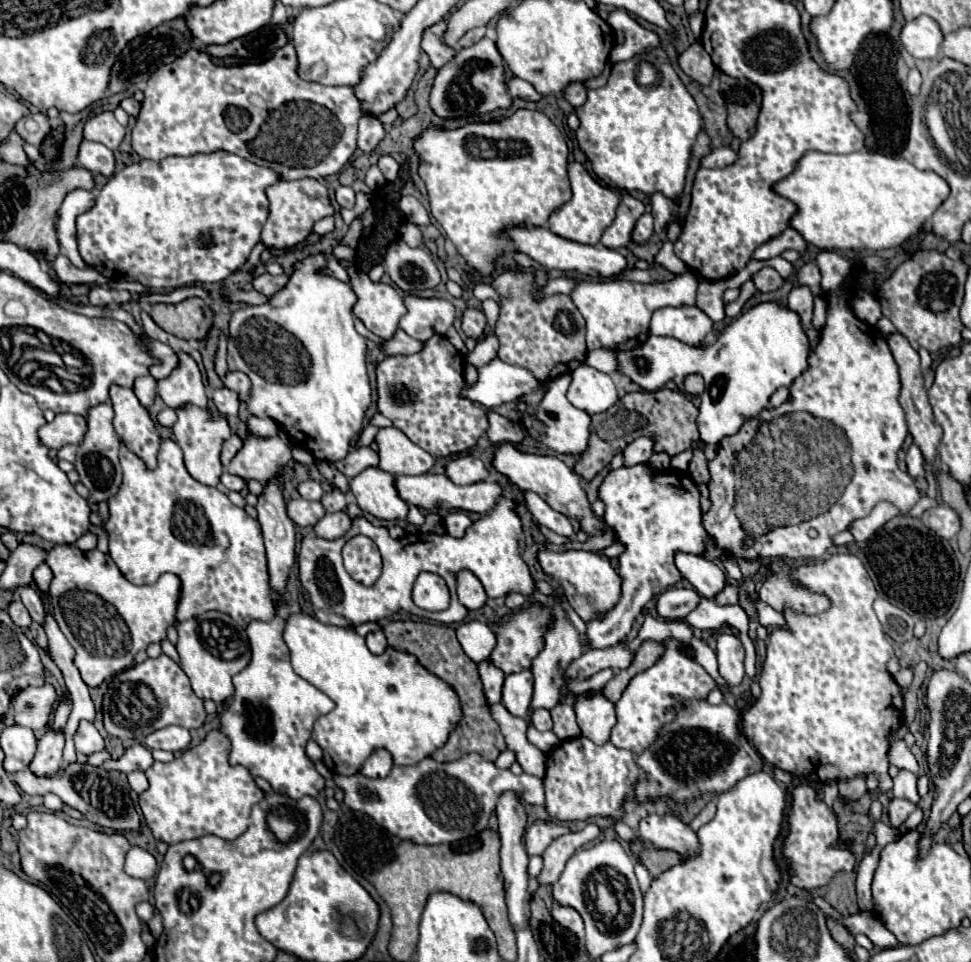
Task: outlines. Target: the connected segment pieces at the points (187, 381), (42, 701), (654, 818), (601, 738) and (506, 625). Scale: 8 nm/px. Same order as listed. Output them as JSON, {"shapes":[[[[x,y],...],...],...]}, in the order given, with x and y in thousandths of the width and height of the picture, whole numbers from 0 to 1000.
{"shapes":[[[[182,366],[182,380],[172,393],[162,397],[162,407],[174,424],[184,424],[193,418],[207,424],[215,422],[203,376],[191,366]]],[[[46,711],[42,715],[26,715],[13,726],[13,746],[20,755],[44,759],[50,751],[57,728],[59,719],[53,711]]],[[[670,846],[658,857],[660,871],[673,875],[677,881],[687,881],[697,886],[701,892],[718,892],[722,888],[720,871],[710,857],[701,854],[691,846]]],[[[598,721],[592,732],[594,751],[598,757],[598,763],[607,767],[613,773],[623,773],[629,767],[629,759],[635,751],[633,736],[627,728],[623,728],[619,721],[602,723]]],[[[541,630],[537,636],[530,636],[528,640],[520,642],[520,647],[512,653],[512,672],[506,678],[506,686],[512,694],[516,694],[520,701],[537,699],[541,694],[547,694],[549,684],[555,680],[557,669],[559,669],[559,659],[567,649],[567,638],[563,630],[551,632],[551,630]]]]}

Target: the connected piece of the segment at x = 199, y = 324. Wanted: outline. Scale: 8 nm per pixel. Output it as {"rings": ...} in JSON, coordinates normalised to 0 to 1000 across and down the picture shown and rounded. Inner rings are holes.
{"rings":[[[193,310],[184,316],[158,316],[156,331],[170,345],[191,351],[207,353],[219,337],[219,322],[207,310]]]}

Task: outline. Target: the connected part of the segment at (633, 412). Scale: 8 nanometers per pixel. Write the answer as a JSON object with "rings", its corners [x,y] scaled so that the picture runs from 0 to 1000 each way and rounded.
{"rings":[[[681,403],[675,407],[650,407],[640,414],[640,422],[631,422],[621,430],[609,432],[609,455],[605,468],[598,472],[598,476],[592,480],[590,491],[600,499],[607,501],[615,495],[615,491],[621,489],[621,484],[627,484],[629,476],[640,470],[644,464],[648,464],[656,453],[673,453],[675,457],[675,470],[689,470],[691,474],[712,466],[714,459],[720,457],[720,447],[716,441],[720,426],[716,420],[701,407]]]}

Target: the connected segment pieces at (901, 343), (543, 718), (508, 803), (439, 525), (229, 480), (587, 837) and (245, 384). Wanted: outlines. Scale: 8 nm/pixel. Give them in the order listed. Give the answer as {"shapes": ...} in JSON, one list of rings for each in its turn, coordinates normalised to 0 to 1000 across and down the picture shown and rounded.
{"shapes":[[[[922,345],[922,347],[916,347],[913,349],[913,358],[920,366],[920,372],[926,380],[926,391],[928,391],[928,412],[926,412],[926,420],[930,422],[932,426],[932,437],[934,437],[934,445],[940,453],[940,459],[949,466],[951,474],[953,474],[953,489],[955,489],[955,501],[957,501],[957,507],[955,507],[955,516],[963,518],[965,514],[965,499],[963,499],[963,493],[959,491],[959,482],[965,474],[965,462],[969,457],[969,443],[963,439],[963,432],[961,432],[961,426],[959,426],[959,420],[955,416],[955,405],[951,401],[951,389],[949,389],[949,380],[946,380],[946,368],[944,364],[936,358],[936,353]]],[[[553,736],[553,738],[549,738],[549,742],[547,742],[547,753],[549,753],[555,761],[567,759],[570,751],[567,751],[565,738],[561,738],[561,736]]],[[[518,823],[514,834],[512,834],[512,850],[514,850],[514,869],[516,869],[516,906],[520,913],[520,929],[522,929],[522,942],[524,942],[524,954],[528,965],[541,963],[541,944],[545,936],[543,927],[543,898],[545,898],[545,888],[541,886],[539,877],[539,867],[543,861],[543,844],[539,840],[537,830],[530,823]]],[[[440,534],[438,536],[438,545],[429,549],[432,553],[448,553],[448,555],[458,555],[458,547],[456,547],[456,541],[450,536],[450,534]]],[[[234,489],[228,493],[228,501],[236,507],[236,509],[244,509],[248,511],[252,507],[252,499],[248,495],[242,495],[242,493],[236,493]]],[[[607,854],[598,865],[586,865],[574,873],[570,873],[570,877],[565,877],[565,881],[559,886],[559,894],[561,894],[561,900],[557,904],[557,909],[553,911],[553,915],[561,921],[567,921],[576,915],[580,902],[582,902],[582,896],[590,890],[592,881],[594,879],[600,879],[609,873],[613,873],[618,867],[618,862],[615,861],[615,857]]],[[[246,385],[234,387],[232,393],[230,393],[230,399],[234,403],[242,405],[248,412],[248,416],[256,416],[256,403],[258,403],[258,399],[256,399],[256,393],[250,387],[246,387]]]]}

